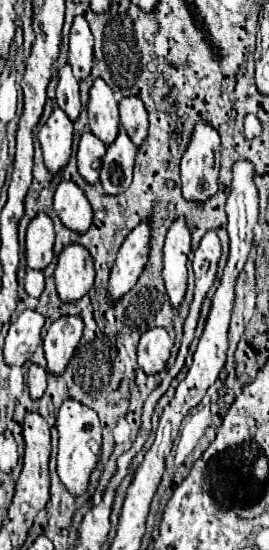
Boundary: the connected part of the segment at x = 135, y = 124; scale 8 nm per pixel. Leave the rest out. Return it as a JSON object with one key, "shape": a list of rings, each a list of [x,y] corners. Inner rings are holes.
{"shape":[[[126,96],[120,100],[120,120],[130,140],[140,146],[148,134],[148,112],[138,96]]]}

